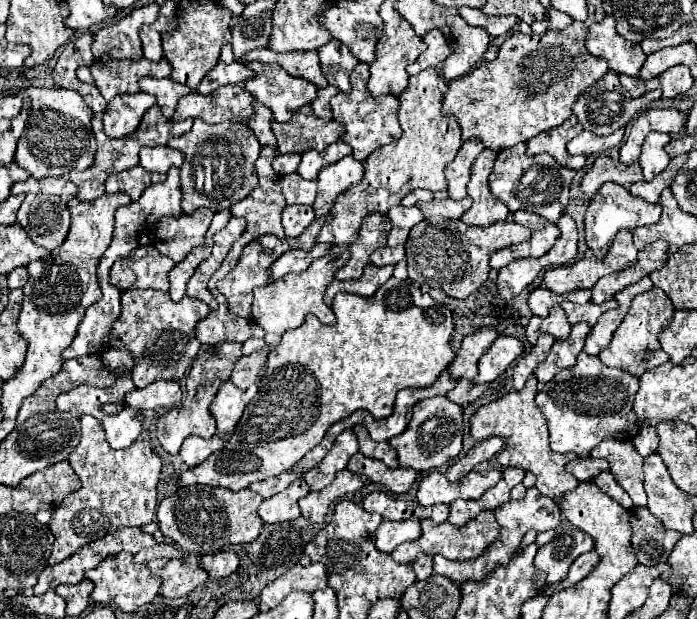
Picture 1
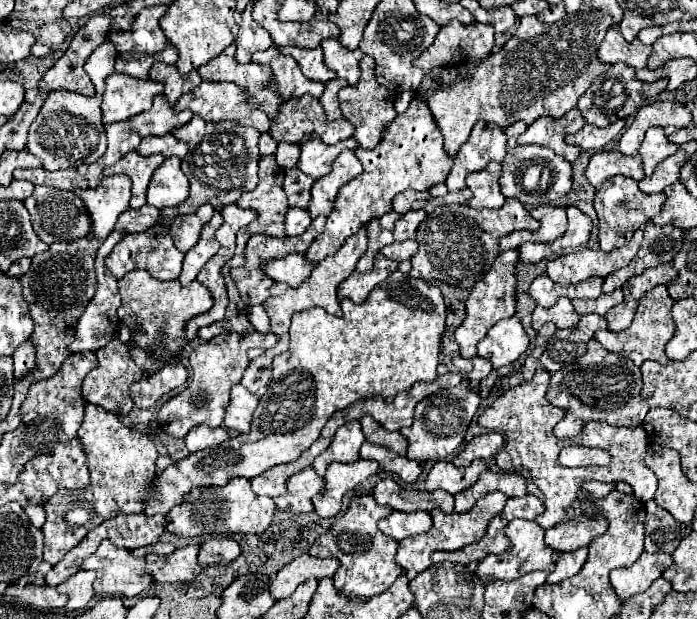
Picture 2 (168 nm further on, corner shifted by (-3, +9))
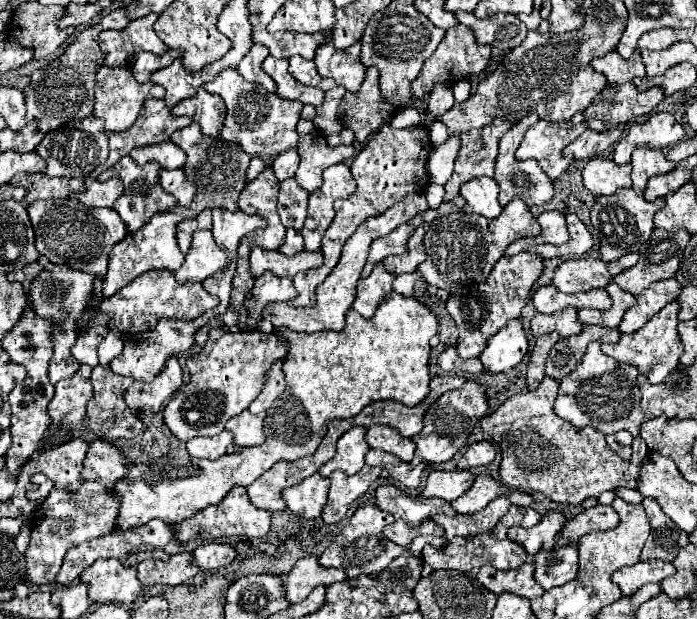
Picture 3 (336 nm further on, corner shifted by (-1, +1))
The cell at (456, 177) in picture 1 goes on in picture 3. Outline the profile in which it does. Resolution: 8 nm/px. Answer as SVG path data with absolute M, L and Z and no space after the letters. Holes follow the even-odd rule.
M495 118L483 129L461 133L461 149L455 159L455 171L445 183L445 199L451 201L459 195L459 187L475 177L493 177L493 161L497 157L499 139L512 127L507 120Z

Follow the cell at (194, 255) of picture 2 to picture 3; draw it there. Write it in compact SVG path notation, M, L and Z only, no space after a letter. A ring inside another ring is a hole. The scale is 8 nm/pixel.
M197 231L193 233L191 249L185 255L185 263L175 273L175 277L181 283L205 281L209 275L215 275L225 265L227 265L227 255L215 245L211 231Z

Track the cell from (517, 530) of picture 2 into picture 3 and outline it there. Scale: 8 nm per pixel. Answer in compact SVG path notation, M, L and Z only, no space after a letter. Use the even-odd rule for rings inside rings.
M547 511L535 527L529 527L529 529L511 527L507 531L507 535L509 535L509 539L521 543L525 547L525 551L533 557L541 549L553 549L555 539L561 533L565 521L567 519L559 511Z

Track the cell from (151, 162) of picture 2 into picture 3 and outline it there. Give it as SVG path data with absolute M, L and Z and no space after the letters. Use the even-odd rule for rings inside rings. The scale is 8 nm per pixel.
M125 155L125 157L121 157L121 159L115 163L115 167L109 167L107 171L103 171L103 173L97 177L99 181L105 181L105 179L117 175L117 177L121 177L121 181L125 183L125 191L123 191L123 195L115 201L113 209L121 215L121 219L125 221L125 225L127 225L129 231L137 231L137 229L139 229L141 225L145 225L155 213L165 213L165 211L177 207L177 201L173 199L173 195L165 193L165 189L161 187L161 183L159 183L159 171L161 171L161 165L157 165L157 163L137 165L129 155Z

